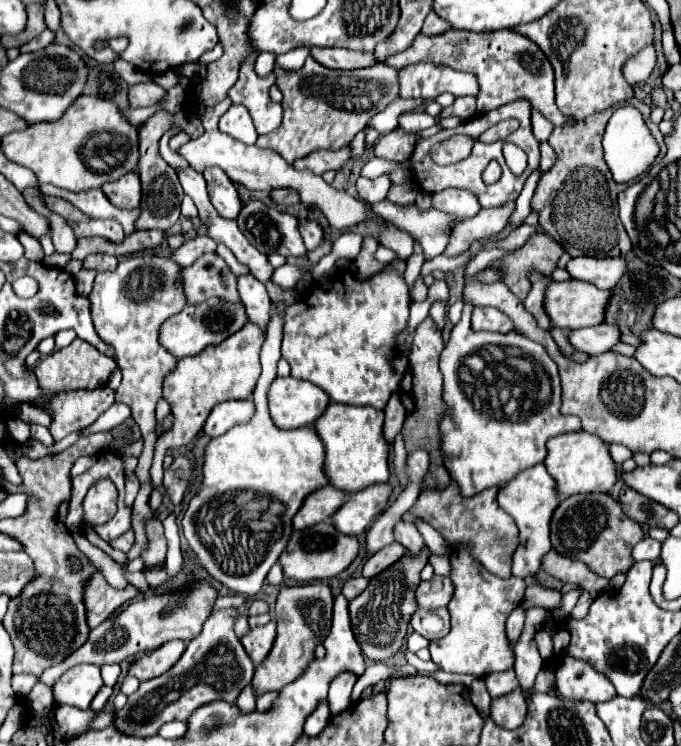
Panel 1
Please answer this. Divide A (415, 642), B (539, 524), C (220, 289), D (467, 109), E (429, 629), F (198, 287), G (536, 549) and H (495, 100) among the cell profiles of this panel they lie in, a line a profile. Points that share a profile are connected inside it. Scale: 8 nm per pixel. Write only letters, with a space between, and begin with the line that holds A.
A
B G
C F
D
E
H

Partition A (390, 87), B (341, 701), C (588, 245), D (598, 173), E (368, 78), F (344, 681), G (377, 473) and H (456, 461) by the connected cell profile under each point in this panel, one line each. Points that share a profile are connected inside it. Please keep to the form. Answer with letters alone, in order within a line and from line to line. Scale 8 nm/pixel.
A E
B F
C D
G
H

